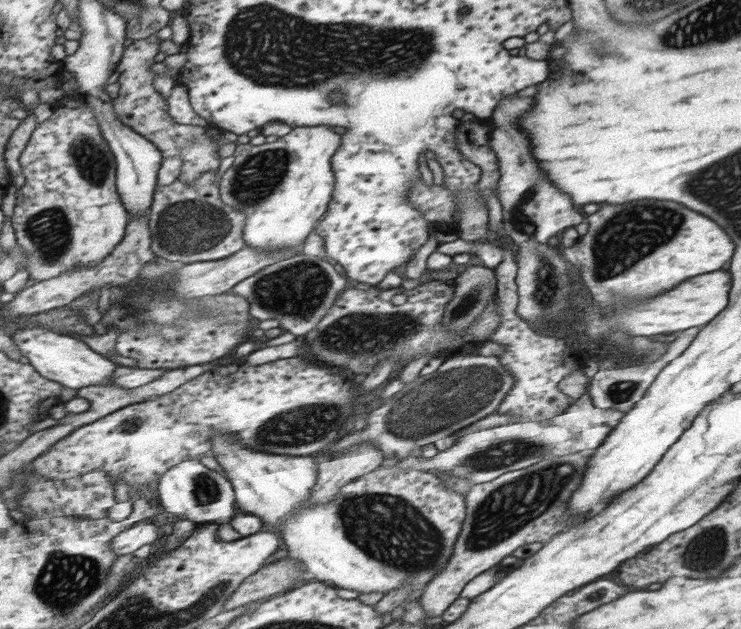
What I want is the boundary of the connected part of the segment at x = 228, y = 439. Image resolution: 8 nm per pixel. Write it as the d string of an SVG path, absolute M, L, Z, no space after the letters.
M235 434L213 436L213 452L218 464L223 466L226 474L229 474L229 480L233 482L239 510L259 517L263 528L273 526L281 529L282 544L287 550L287 557L300 561L312 580L321 581L337 589L345 588L361 594L377 592L385 595L407 584L411 590L408 600L417 598L421 595L425 584L428 584L449 561L460 534L459 522L463 522L463 514L467 514L463 512L463 496L448 490L436 474L419 470L399 470L395 466L379 466L341 486L333 500L321 506L299 510L301 501L309 499L310 490L317 482L319 466L317 462L313 462L311 456L255 452L251 448L245 448Z

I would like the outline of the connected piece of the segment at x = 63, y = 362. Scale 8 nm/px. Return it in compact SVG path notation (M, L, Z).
M33 327L17 330L13 340L23 357L39 371L45 378L60 382L67 388L79 390L89 386L117 386L111 382L117 364L105 358L103 354L91 350L85 342L77 336L67 335L64 332L54 331L45 327Z

